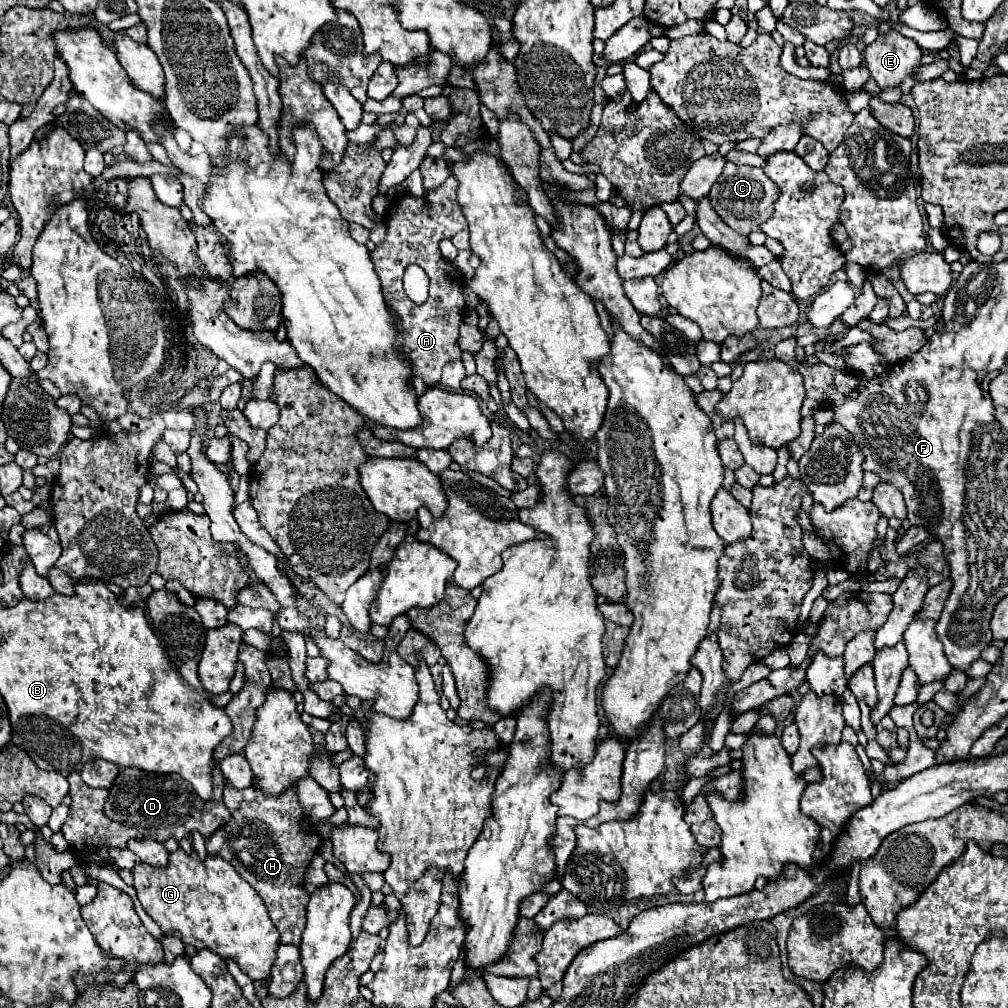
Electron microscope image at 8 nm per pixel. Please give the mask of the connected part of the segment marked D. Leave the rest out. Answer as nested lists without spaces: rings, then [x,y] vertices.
[[[212,766],[214,778],[214,796],[210,802],[198,798],[190,784],[186,784],[180,774],[148,774],[136,768],[122,768],[108,790],[108,798],[104,804],[104,814],[120,824],[136,828],[142,836],[152,836],[158,842],[164,842],[168,836],[176,840],[186,838],[192,830],[198,830],[204,838],[212,836],[220,826],[230,820],[230,812],[222,802],[224,776],[220,774],[220,766]]]

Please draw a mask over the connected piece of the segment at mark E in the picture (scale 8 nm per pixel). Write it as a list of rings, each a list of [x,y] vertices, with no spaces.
[[[896,30],[880,34],[864,50],[864,64],[880,88],[898,86],[920,64],[920,46]]]

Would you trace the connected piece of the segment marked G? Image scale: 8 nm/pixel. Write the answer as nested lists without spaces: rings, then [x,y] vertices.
[[[178,848],[170,854],[166,868],[138,862],[132,874],[138,900],[164,934],[178,930],[184,944],[196,950],[208,948],[224,960],[236,960],[240,970],[252,980],[264,980],[270,974],[280,944],[278,930],[270,922],[266,906],[256,890],[236,874],[230,862],[212,854],[200,860],[194,850],[186,854]]]

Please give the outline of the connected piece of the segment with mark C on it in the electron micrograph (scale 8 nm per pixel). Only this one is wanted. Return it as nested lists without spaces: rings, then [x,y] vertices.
[[[726,162],[724,172],[714,182],[710,194],[710,204],[716,210],[716,214],[738,234],[748,236],[750,232],[760,232],[760,224],[772,218],[774,214],[774,202],[778,198],[778,188],[774,182],[760,170],[752,166],[738,166],[732,162]]]

